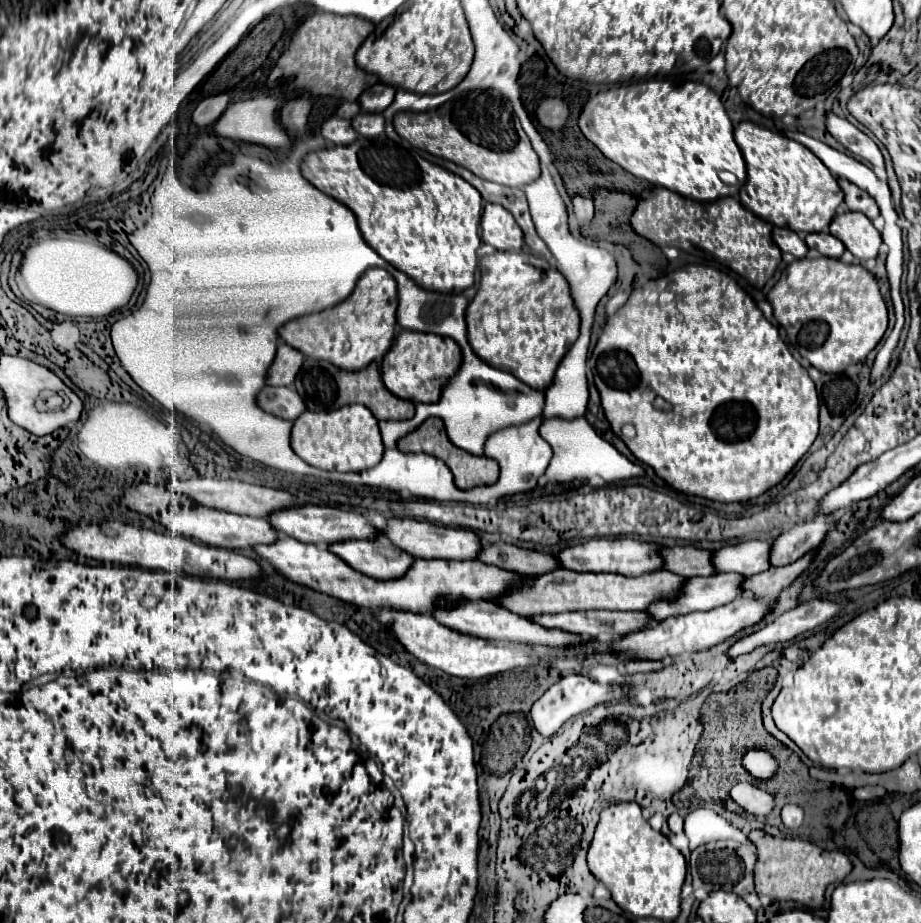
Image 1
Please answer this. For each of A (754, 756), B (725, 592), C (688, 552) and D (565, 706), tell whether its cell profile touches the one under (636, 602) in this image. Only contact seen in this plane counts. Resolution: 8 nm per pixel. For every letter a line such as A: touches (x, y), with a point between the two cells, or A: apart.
A: apart
B: touches (669, 600)
C: touches (675, 573)
D: apart

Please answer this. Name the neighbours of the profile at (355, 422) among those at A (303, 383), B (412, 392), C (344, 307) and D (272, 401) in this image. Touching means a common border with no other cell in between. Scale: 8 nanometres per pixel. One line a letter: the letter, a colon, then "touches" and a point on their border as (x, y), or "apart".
A: touches (347, 405)
B: apart
C: apart
D: touches (299, 415)

